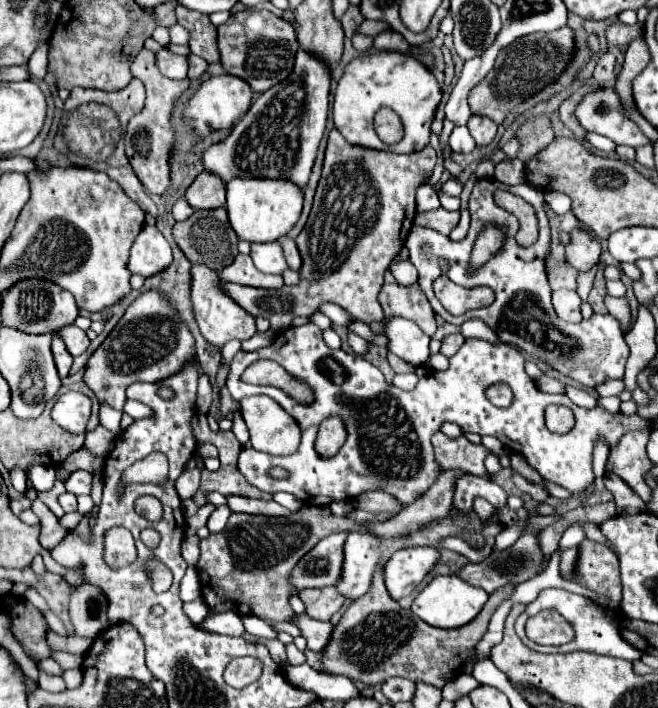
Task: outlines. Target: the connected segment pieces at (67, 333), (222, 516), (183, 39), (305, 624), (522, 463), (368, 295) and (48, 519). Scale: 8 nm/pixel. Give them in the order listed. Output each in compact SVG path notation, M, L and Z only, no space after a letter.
M74 324L62 328L62 330L60 330L60 336L62 336L62 340L64 340L64 344L66 344L66 348L68 348L68 352L70 352L72 356L80 356L80 354L88 348L88 344L90 344L86 332L80 330L80 328L74 326Z
M218 506L218 508L210 514L210 518L208 518L208 528L210 528L210 532L220 532L220 530L224 530L224 526L226 526L226 522L228 522L228 516L230 516L230 508L228 508L228 506Z
M180 24L170 26L170 42L172 44L186 44L188 42L188 32Z
M294 614L290 618L290 622L294 626L300 628L302 636L308 642L308 648L314 652L322 652L322 646L326 646L326 638L330 638L330 630L332 630L332 622L320 622L320 620L312 620L306 614Z
M513 453L511 455L511 468L517 472L520 472L522 476L528 478L531 482L536 482L536 484L544 486L542 477L527 463L521 454Z
M332 130L328 134L328 148L314 206L304 230L296 238L304 260L300 284L282 286L280 290L264 290L222 282L222 290L254 318L264 316L270 320L270 330L274 334L290 328L292 318L314 314L322 302L334 302L366 324L382 320L384 312L378 302L378 292L384 284L384 272L404 246L416 216L416 188L428 180L434 164L436 152L432 146L408 156L390 154L352 146L338 130Z
M34 500L32 502L32 512L40 518L40 524L42 524L42 534L40 534L40 542L44 542L44 548L50 550L54 544L58 544L62 540L62 536L66 534L64 528L60 528L58 524L58 518L46 510L46 506L40 502L40 500Z

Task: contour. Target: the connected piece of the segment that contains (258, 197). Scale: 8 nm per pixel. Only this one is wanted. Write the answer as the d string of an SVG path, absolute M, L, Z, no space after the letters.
M234 178L226 184L226 210L230 224L240 240L274 242L286 236L300 218L302 192L292 182L274 182L268 178Z

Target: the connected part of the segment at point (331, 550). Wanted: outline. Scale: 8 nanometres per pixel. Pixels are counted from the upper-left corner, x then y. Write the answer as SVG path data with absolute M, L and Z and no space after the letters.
M346 532L330 534L322 538L290 572L290 584L296 590L324 588L338 582L338 570L342 566L342 542Z

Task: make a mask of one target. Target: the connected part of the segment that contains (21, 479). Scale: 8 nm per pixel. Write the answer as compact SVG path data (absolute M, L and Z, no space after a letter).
M12 468L10 470L10 480L12 480L12 486L18 490L18 492L24 492L24 488L26 488L26 474L24 474L24 470L22 468Z

